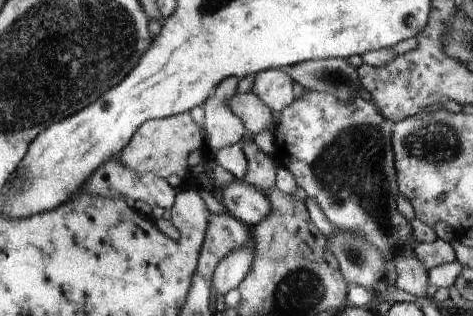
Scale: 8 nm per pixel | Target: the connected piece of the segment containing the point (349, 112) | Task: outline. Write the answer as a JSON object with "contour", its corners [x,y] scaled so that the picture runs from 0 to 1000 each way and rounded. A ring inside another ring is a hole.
{"contour":[[[649,282],[628,320],[594,351],[594,377],[577,421],[581,478],[573,497],[624,560],[628,589],[641,595],[651,623],[666,630],[704,718],[734,734],[761,734],[827,835],[856,772],[873,778],[875,807],[905,858],[937,832],[962,829],[964,801],[953,788],[956,772],[928,753],[915,766],[884,769],[871,737],[869,706],[839,665],[844,604],[841,573],[835,573],[827,383],[810,370],[786,320],[755,304],[746,323],[721,323],[696,294]]]}

